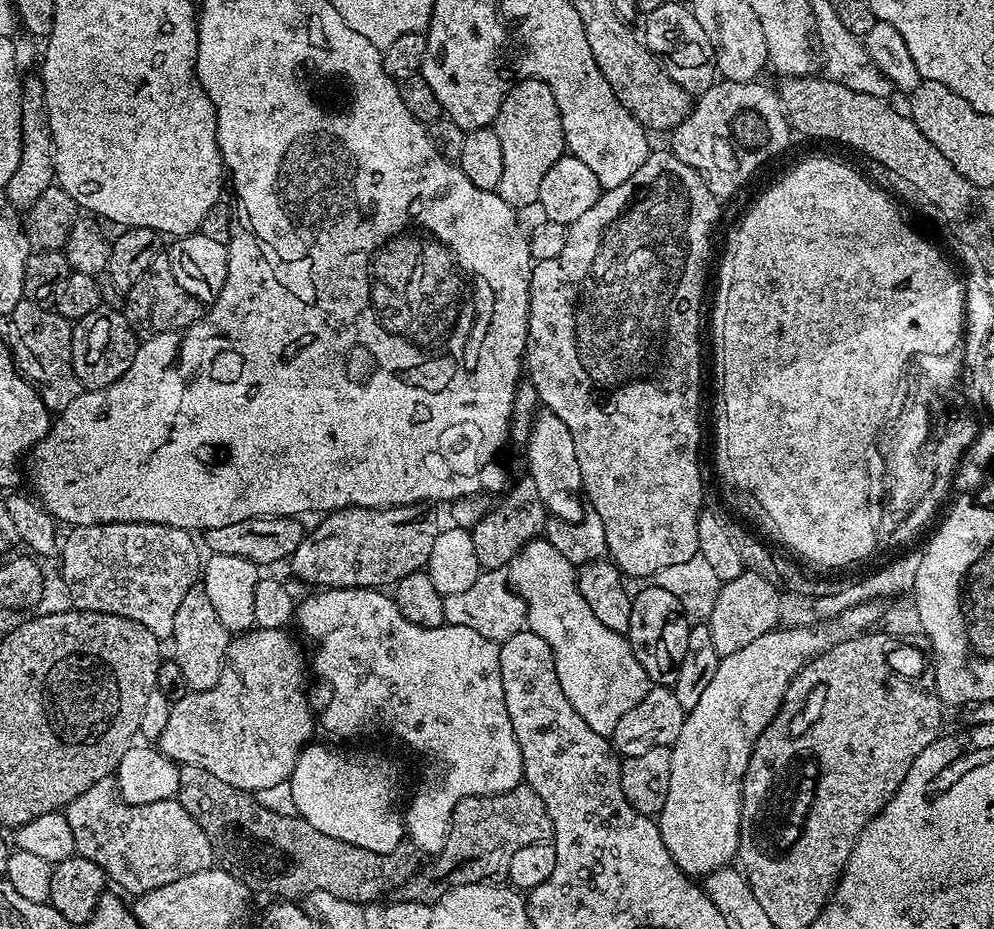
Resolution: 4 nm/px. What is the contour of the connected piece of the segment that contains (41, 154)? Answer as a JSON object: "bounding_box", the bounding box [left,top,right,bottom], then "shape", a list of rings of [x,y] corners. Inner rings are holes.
{"bounding_box":[2,74,56,210],"shape":[[[32,74],[32,76],[23,77],[20,109],[22,110],[22,122],[20,123],[22,150],[18,158],[18,170],[14,170],[10,182],[2,189],[2,196],[5,196],[14,207],[20,208],[16,210],[26,210],[34,202],[38,202],[38,198],[42,198],[47,188],[53,187],[56,179],[50,114],[44,101],[44,82],[39,75]]]}

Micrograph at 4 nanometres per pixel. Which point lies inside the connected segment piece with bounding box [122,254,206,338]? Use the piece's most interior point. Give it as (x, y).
(155, 305)

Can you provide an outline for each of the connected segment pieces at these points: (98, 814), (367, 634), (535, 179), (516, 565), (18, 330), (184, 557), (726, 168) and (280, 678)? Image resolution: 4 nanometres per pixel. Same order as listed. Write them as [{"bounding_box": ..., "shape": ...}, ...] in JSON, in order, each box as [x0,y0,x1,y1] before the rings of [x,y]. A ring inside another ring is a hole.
[{"bounding_box":[66,778,214,897],"shape":[[[109,778],[102,782],[94,782],[86,794],[78,794],[74,802],[66,809],[71,833],[74,834],[75,855],[90,858],[98,866],[102,866],[105,877],[121,888],[119,891],[132,892],[133,897],[144,892],[158,890],[158,886],[166,886],[178,878],[186,878],[186,874],[198,874],[198,870],[213,867],[214,857],[210,838],[202,831],[202,826],[186,814],[179,799],[173,798],[149,804],[125,804],[118,799],[115,779]]]},{"bounding_box":[294,588,524,854],"shape":[[[325,588],[313,591],[313,596],[308,596],[303,601],[299,601],[294,613],[295,623],[300,623],[300,628],[309,636],[316,640],[316,657],[311,657],[310,664],[316,667],[316,672],[328,683],[328,688],[332,693],[328,696],[328,705],[324,708],[324,713],[319,713],[318,720],[332,736],[341,736],[344,740],[352,740],[355,736],[376,736],[381,732],[384,736],[393,736],[396,740],[401,740],[414,755],[420,759],[420,764],[424,769],[420,772],[420,781],[416,784],[416,789],[412,792],[412,801],[406,804],[404,812],[404,826],[407,839],[414,846],[420,848],[421,853],[435,854],[442,850],[446,842],[446,834],[450,830],[450,822],[454,814],[454,806],[462,802],[462,798],[471,796],[493,796],[502,794],[506,790],[516,788],[524,779],[524,767],[522,766],[522,754],[518,750],[518,738],[514,734],[514,726],[510,726],[510,714],[506,710],[506,698],[502,690],[502,670],[500,669],[500,644],[490,638],[482,638],[482,634],[477,634],[466,626],[454,626],[444,624],[440,628],[427,628],[426,626],[414,626],[414,622],[406,622],[398,610],[395,599],[391,595],[387,596],[387,591],[374,588]]]},{"bounding_box":[494,80,565,210],"shape":[[[520,80],[508,91],[502,106],[498,110],[494,121],[498,134],[498,142],[502,146],[502,182],[498,189],[500,196],[511,208],[523,210],[537,203],[542,190],[542,178],[546,178],[546,170],[558,162],[558,158],[565,155],[564,123],[558,110],[556,96],[550,86],[541,80]]]},{"bounding_box":[506,538,650,737],"shape":[[[546,538],[532,540],[512,559],[506,571],[508,583],[528,607],[527,627],[536,632],[538,638],[550,642],[562,694],[570,698],[570,706],[578,710],[590,730],[611,737],[618,718],[634,710],[634,706],[646,698],[650,687],[646,670],[642,670],[642,662],[638,662],[627,635],[598,622],[576,585],[577,569],[566,562]]]},{"bounding_box":[3,300,81,410],"shape":[[[20,300],[6,317],[3,339],[12,351],[12,360],[20,375],[36,389],[50,410],[70,406],[81,394],[80,380],[74,374],[72,361],[73,325],[51,307],[34,300]]]},{"bounding_box":[58,522,202,642],"shape":[[[118,522],[117,524],[82,524],[71,529],[63,537],[58,552],[60,568],[64,571],[64,584],[68,587],[71,607],[81,612],[101,612],[130,618],[162,642],[171,637],[174,630],[174,614],[190,590],[197,587],[202,576],[201,549],[192,541],[193,533],[186,528],[175,528],[165,524],[139,524]]]},{"bounding_box":[670,82,794,202],"shape":[[[713,82],[698,96],[698,103],[670,133],[670,150],[686,166],[698,172],[710,194],[724,202],[767,160],[772,160],[794,136],[779,95],[761,82]]]},{"bounding_box":[160,626,318,794],"shape":[[[253,626],[247,632],[233,635],[228,642],[218,686],[201,692],[189,691],[171,705],[160,732],[160,751],[181,766],[193,764],[204,768],[214,774],[214,778],[253,794],[289,779],[300,752],[308,747],[313,739],[312,731],[318,728],[317,717],[314,712],[312,716],[304,693],[304,664],[306,668],[306,656],[304,660],[299,642],[284,628]]]}]

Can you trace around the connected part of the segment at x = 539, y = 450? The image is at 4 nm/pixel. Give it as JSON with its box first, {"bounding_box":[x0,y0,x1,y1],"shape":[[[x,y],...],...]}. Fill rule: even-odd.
{"bounding_box":[526,410,586,524],"shape":[[[540,410],[533,418],[532,433],[528,436],[526,472],[534,478],[534,486],[538,486],[538,498],[549,517],[571,524],[584,520],[586,497],[583,493],[582,470],[578,466],[578,454],[574,454],[574,438],[570,438],[570,430],[566,430],[566,422],[562,422],[558,414]]]}

